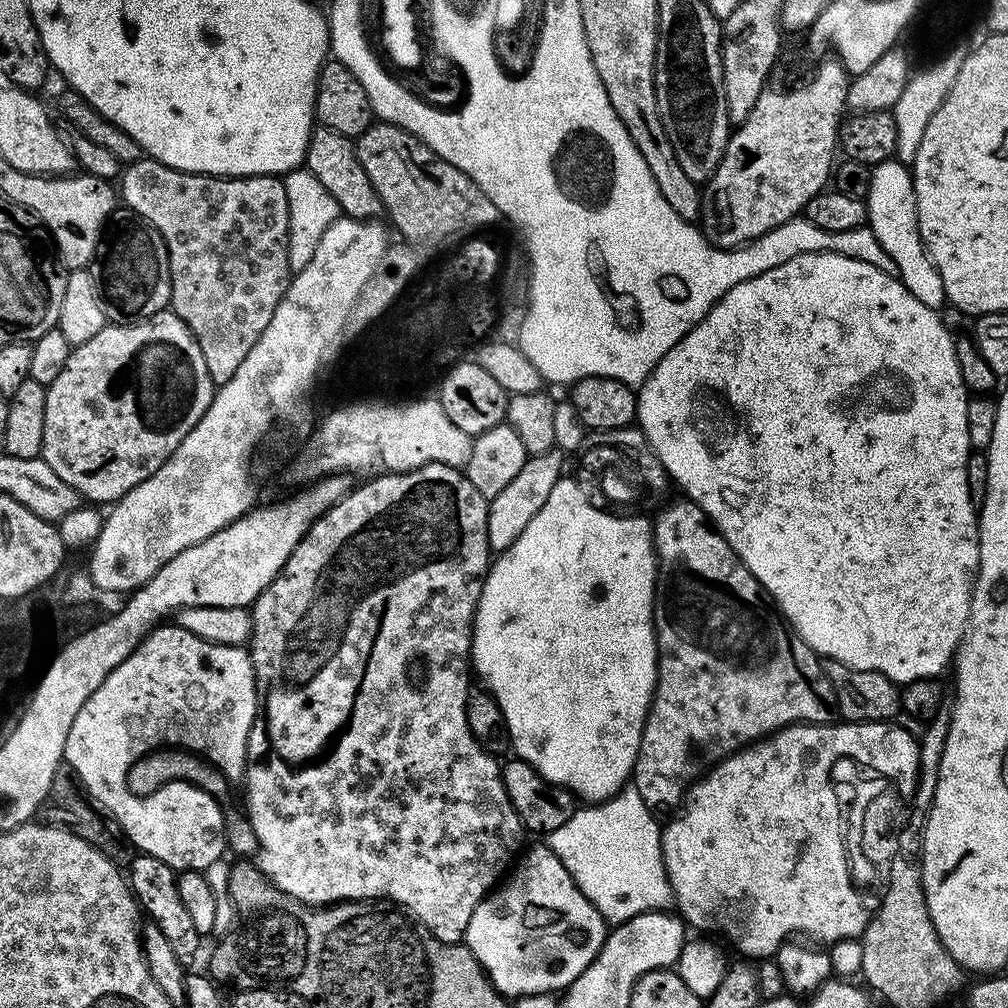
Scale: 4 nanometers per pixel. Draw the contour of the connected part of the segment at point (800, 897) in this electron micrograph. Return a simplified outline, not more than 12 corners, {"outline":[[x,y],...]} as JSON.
{"outline":[[900,722],[789,724],[724,757],[660,834],[689,929],[744,958],[860,940],[824,748],[901,797]]}

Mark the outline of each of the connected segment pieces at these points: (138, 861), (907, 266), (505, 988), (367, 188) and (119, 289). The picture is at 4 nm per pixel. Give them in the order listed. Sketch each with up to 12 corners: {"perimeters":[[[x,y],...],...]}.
{"perimeters":[[[136,854],[126,879],[141,913],[186,966],[200,952],[177,869]],[[907,164],[871,169],[866,224],[927,308],[945,303]],[[547,843],[463,938],[505,998],[556,994],[610,931]],[[317,127],[306,167],[353,220],[382,205],[353,141]],[[109,216],[90,268],[108,324],[169,307],[166,242]]]}

